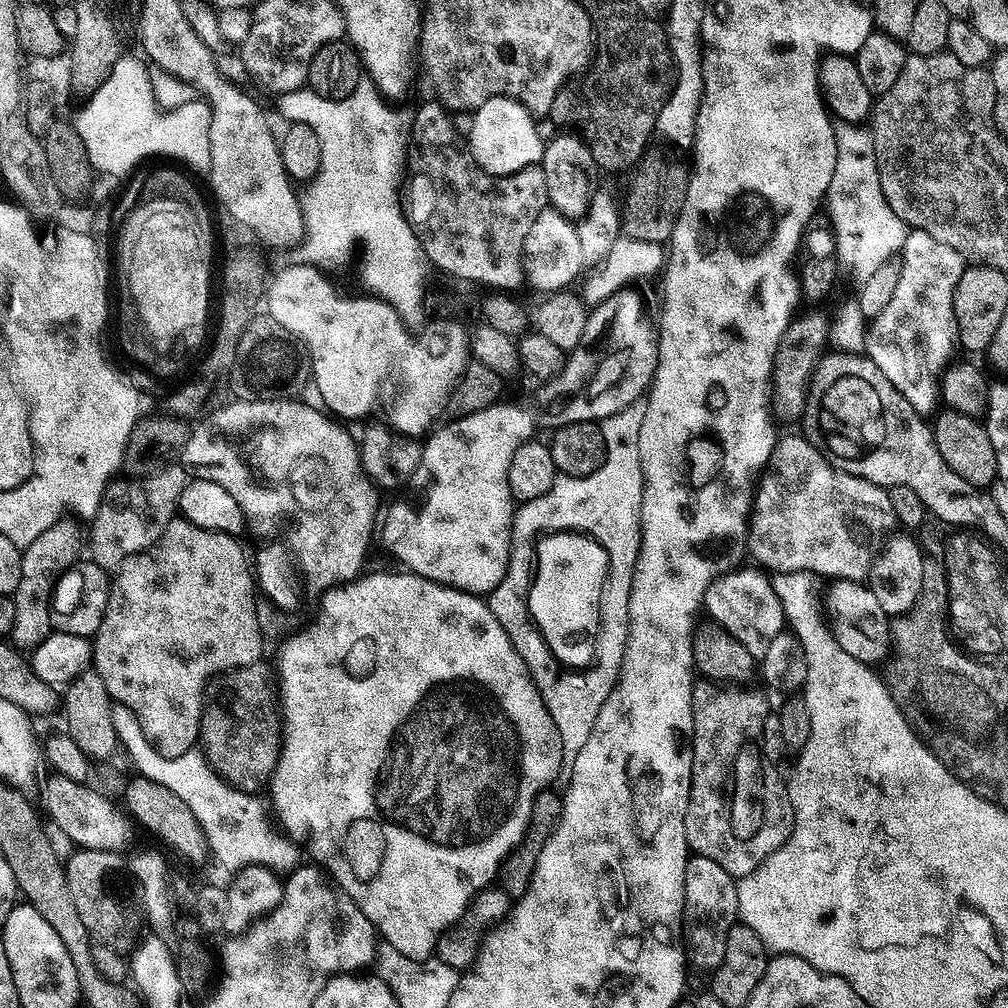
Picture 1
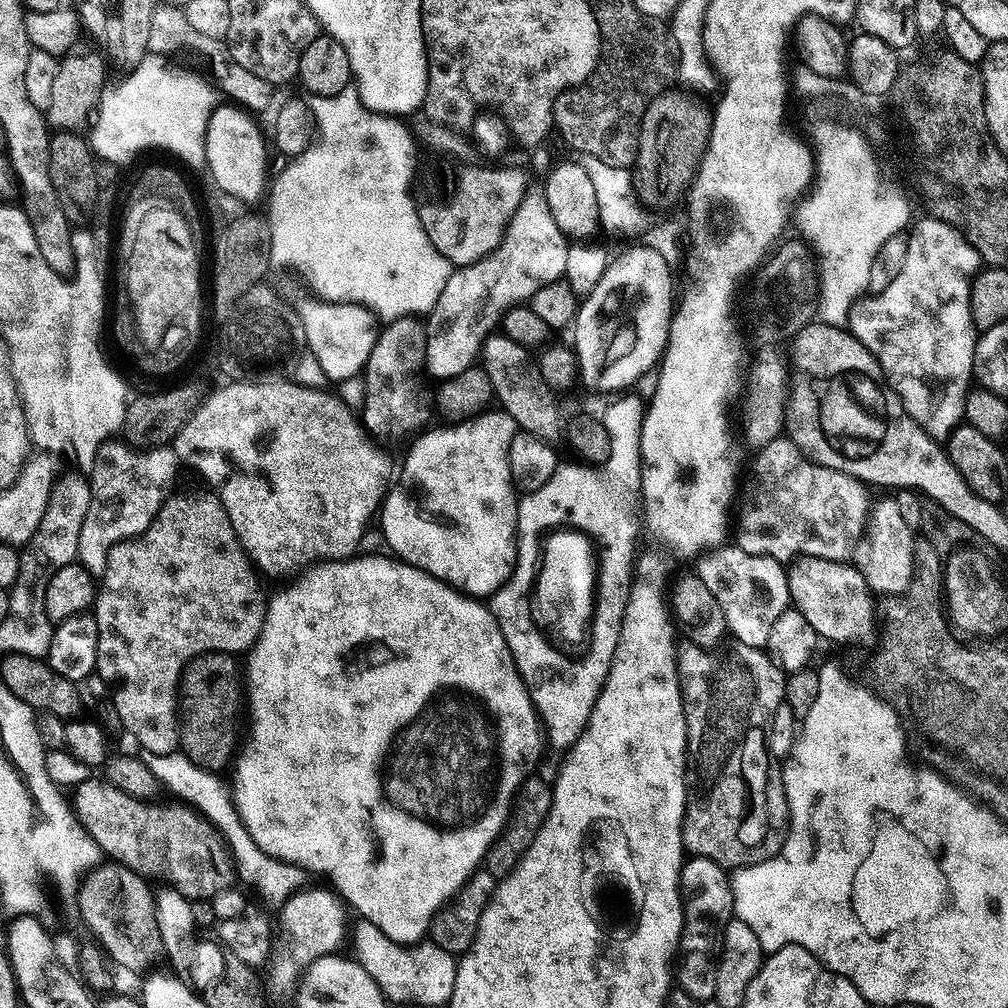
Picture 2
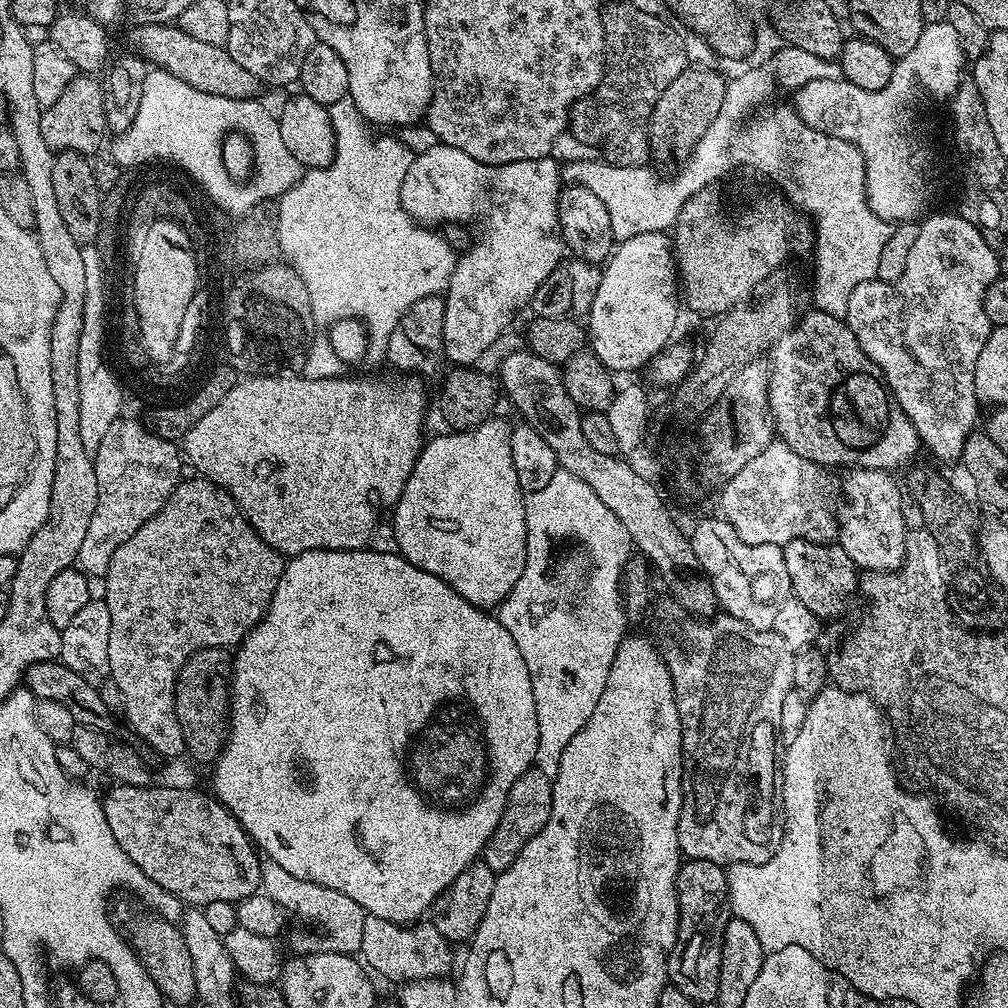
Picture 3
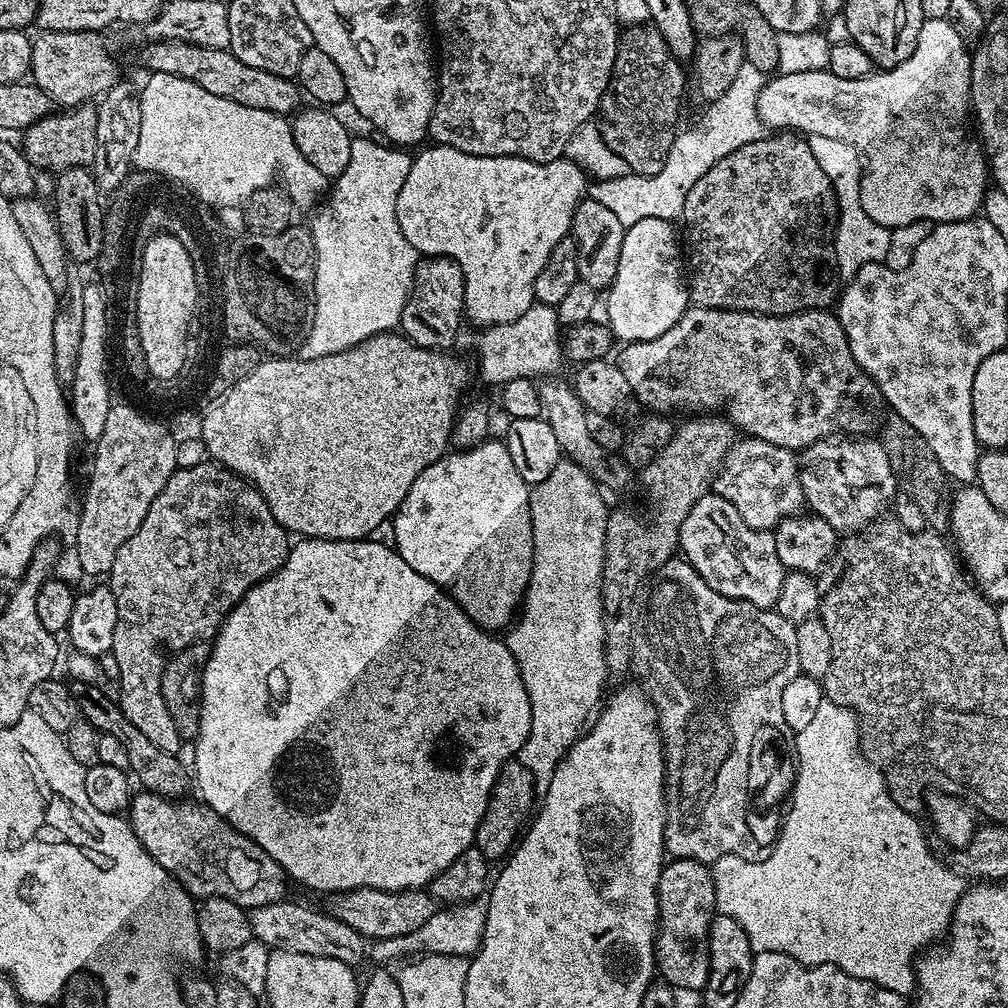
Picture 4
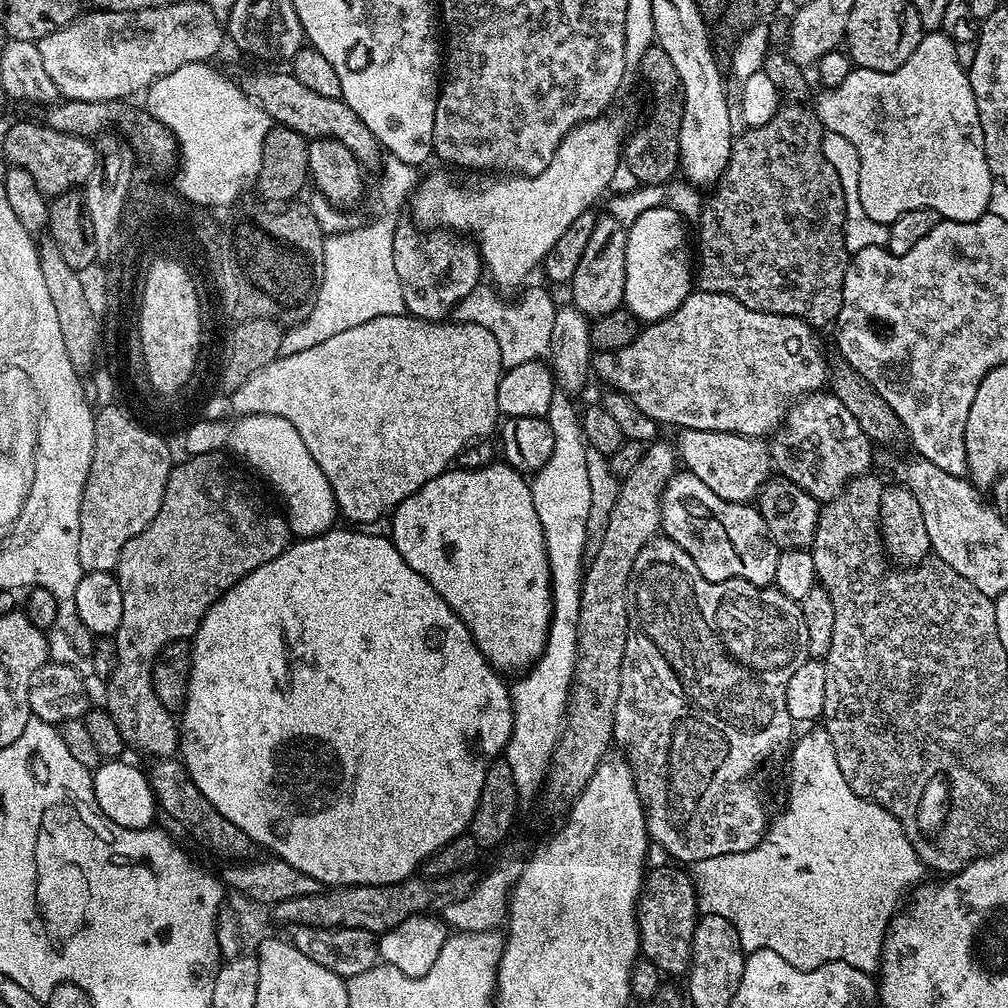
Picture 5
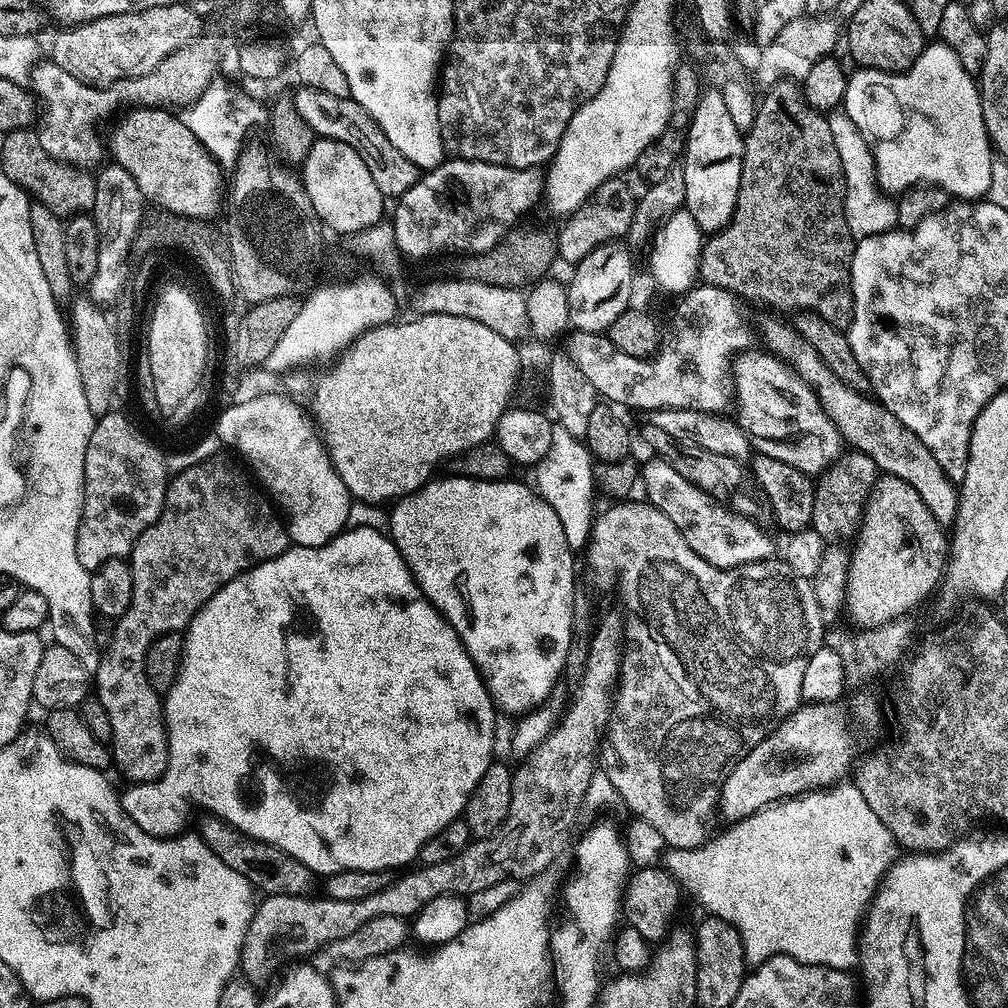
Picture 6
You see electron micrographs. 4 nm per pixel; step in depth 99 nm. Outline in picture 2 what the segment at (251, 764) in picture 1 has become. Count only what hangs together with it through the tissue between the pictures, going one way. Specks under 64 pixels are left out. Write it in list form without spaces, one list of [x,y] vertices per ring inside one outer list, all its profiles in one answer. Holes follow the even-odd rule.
[[[214,651],[212,653],[205,653],[203,656],[196,657],[195,660],[189,660],[188,666],[184,670],[183,676],[180,678],[180,691],[178,693],[178,708],[182,713],[182,727],[180,729],[180,748],[182,752],[188,755],[187,759],[191,763],[197,764],[199,768],[204,768],[207,772],[215,772],[217,774],[223,773],[223,768],[233,763],[234,757],[237,755],[238,746],[236,748],[236,739],[240,736],[240,708],[242,712],[242,705],[246,700],[246,688],[242,683],[242,668],[236,665],[237,657],[235,655],[222,652]]]

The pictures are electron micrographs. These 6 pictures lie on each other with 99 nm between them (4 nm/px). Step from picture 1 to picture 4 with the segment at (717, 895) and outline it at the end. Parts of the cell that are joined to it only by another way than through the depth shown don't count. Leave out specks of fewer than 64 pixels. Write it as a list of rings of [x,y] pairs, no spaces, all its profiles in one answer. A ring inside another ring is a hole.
[[[669,859],[658,878],[658,910],[660,923],[656,930],[656,972],[659,979],[671,984],[673,989],[685,988],[688,992],[699,993],[708,981],[708,931],[712,925],[712,917],[717,915],[711,867],[697,860]]]

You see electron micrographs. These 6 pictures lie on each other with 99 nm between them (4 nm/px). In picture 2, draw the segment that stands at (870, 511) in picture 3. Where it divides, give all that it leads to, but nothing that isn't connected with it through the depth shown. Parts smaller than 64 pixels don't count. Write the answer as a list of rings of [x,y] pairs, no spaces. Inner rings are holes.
[[[895,499],[875,501],[866,525],[866,534],[860,537],[854,553],[854,567],[866,578],[873,593],[884,595],[884,598],[895,598],[912,585],[912,574],[916,571],[917,541],[912,540],[914,530],[906,526],[899,513]]]

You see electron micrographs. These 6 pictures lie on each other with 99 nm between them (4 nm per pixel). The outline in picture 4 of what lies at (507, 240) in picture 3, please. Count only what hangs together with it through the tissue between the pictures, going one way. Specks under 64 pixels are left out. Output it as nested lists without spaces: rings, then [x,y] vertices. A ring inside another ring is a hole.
[[[436,144],[431,146],[425,152],[415,153],[412,156],[412,165],[410,166],[410,174],[406,174],[406,182],[402,182],[402,190],[398,190],[398,198],[396,199],[396,221],[398,226],[402,230],[402,234],[406,238],[406,242],[410,242],[410,246],[414,246],[414,250],[417,254],[423,254],[428,258],[435,258],[438,256],[449,257],[457,266],[462,270],[462,278],[464,279],[464,316],[467,319],[472,319],[474,323],[480,324],[481,329],[490,328],[498,323],[510,323],[514,322],[516,318],[521,318],[522,314],[529,310],[536,300],[534,294],[534,282],[538,278],[538,274],[542,274],[542,266],[546,266],[546,258],[550,258],[550,250],[554,250],[554,246],[558,246],[560,240],[565,239],[571,233],[572,230],[572,219],[574,218],[574,210],[580,204],[581,200],[585,199],[586,196],[586,173],[581,169],[575,162],[561,158],[559,160],[551,160],[545,164],[534,164],[529,161],[518,158],[517,156],[475,156],[474,154],[466,154],[462,150],[454,150],[450,146],[445,144]]]

